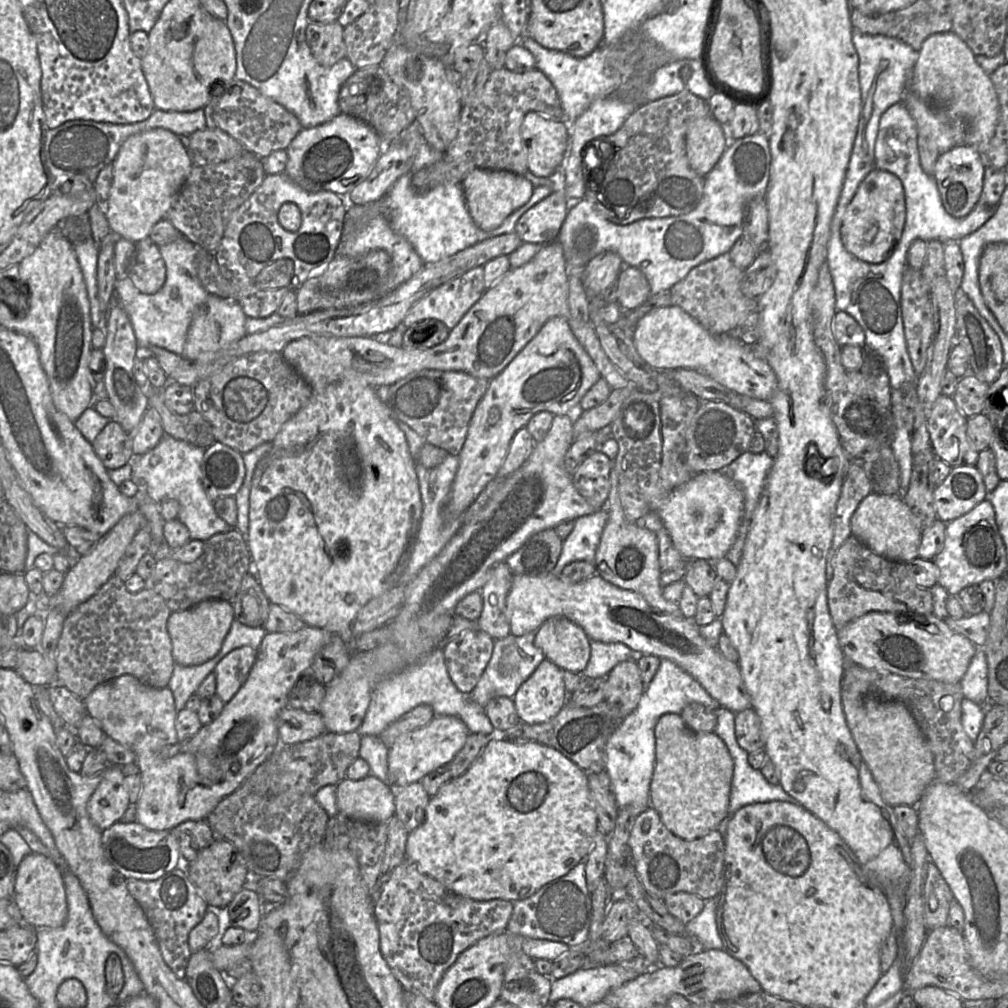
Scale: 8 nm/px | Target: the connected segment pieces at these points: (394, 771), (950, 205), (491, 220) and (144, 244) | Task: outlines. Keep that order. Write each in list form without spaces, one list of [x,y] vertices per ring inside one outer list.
[[[435,716],[426,726],[397,738],[388,751],[388,782],[393,788],[419,782],[428,773],[448,765],[463,747],[470,731],[456,716]]]
[[[960,144],[939,155],[933,179],[947,213],[954,218],[966,217],[979,200],[983,189],[986,161],[984,156],[967,144]]]
[[[476,168],[460,184],[471,218],[484,231],[499,227],[512,212],[530,199],[535,188],[523,175],[502,169]]]
[[[146,237],[135,243],[135,254],[127,277],[145,294],[159,291],[166,280],[166,266],[159,246]]]

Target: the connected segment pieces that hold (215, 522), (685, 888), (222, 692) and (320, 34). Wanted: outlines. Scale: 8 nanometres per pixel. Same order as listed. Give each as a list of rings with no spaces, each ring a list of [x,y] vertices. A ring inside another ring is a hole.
[[[165,441],[159,448],[137,455],[134,462],[134,475],[146,482],[148,496],[156,503],[172,498],[179,502],[178,519],[188,528],[190,538],[207,541],[218,533],[233,529],[215,512],[213,501],[206,495],[201,481],[201,462],[206,448],[184,441]],[[151,457],[159,458],[157,465],[151,465]]]
[[[651,806],[635,818],[629,845],[634,867],[645,890],[664,900],[667,895],[687,892],[704,901],[715,898],[721,891],[725,871],[725,845],[720,831],[714,830],[695,840],[675,836],[662,823],[658,812]]]
[[[250,646],[236,648],[216,665],[216,695],[224,703],[230,701],[245,683],[257,658],[257,650]]]
[[[337,21],[330,24],[311,22],[306,28],[306,41],[314,58],[324,67],[331,67],[346,57],[344,27]]]

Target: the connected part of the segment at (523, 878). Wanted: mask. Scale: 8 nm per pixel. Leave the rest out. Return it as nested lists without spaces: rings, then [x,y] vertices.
[[[492,736],[478,758],[465,773],[440,787],[426,807],[425,819],[409,833],[406,841],[406,859],[417,865],[418,870],[442,883],[451,892],[477,901],[501,899],[511,902],[526,899],[546,884],[566,875],[584,861],[598,831],[597,813],[592,802],[587,774],[575,763],[552,747],[536,741],[513,741]]]

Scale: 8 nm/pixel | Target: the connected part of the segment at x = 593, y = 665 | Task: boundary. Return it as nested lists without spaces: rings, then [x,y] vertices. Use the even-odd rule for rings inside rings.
[[[590,641],[591,654],[587,666],[582,672],[582,677],[607,677],[609,672],[620,662],[635,659],[635,653],[625,644],[620,642],[605,643]]]

